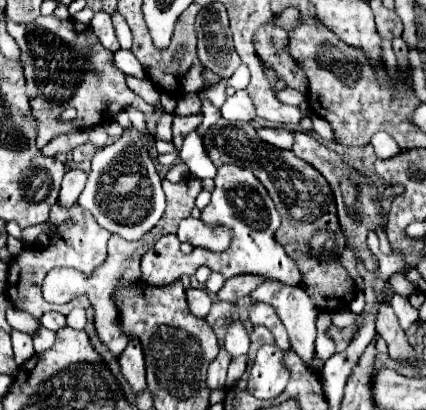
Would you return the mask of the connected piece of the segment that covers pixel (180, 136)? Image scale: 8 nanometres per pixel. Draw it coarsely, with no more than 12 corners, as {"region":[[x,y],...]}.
{"region":[[202,114],[174,115],[172,142],[179,151],[184,137],[193,131]]}

